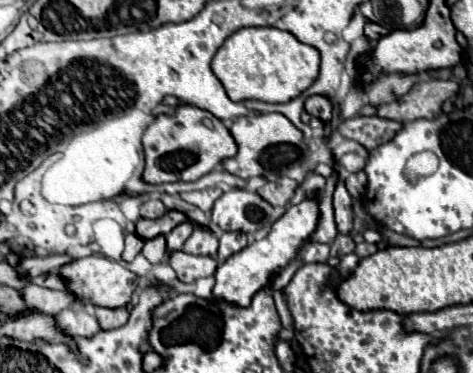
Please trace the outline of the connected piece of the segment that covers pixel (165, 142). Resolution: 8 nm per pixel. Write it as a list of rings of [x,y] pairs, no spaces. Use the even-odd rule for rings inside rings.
[[[178,106],[174,114],[160,114],[144,130],[142,136],[146,168],[142,180],[146,184],[164,184],[178,180],[198,180],[212,172],[224,158],[238,152],[228,128],[210,112],[196,106]]]

